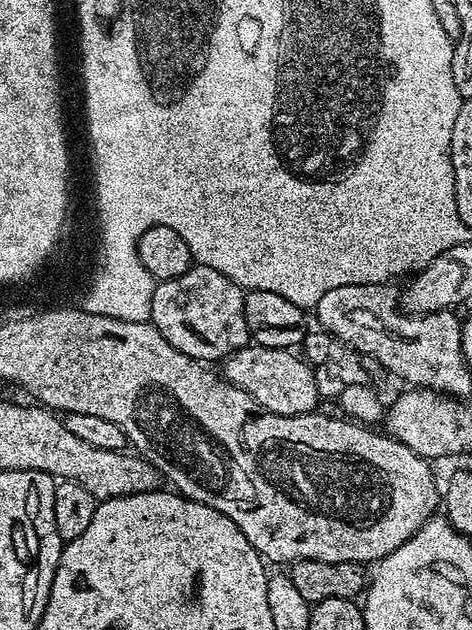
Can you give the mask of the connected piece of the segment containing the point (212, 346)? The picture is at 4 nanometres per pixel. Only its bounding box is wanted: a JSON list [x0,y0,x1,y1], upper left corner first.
[149,264,250,362]

